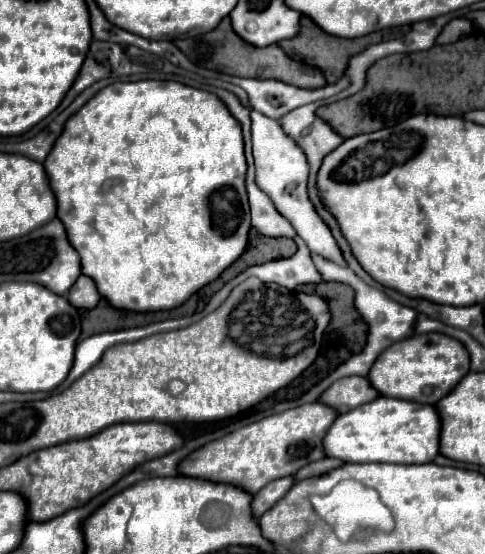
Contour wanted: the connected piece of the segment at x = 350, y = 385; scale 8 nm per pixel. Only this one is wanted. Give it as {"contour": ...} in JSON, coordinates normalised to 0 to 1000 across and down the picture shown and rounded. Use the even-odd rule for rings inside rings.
{"contour":[[[715,679],[703,682],[695,690],[687,690],[662,715],[654,726],[687,736],[695,747],[720,744],[761,722],[781,718],[781,708],[765,700],[765,693],[757,690],[757,682],[748,679]]]}

